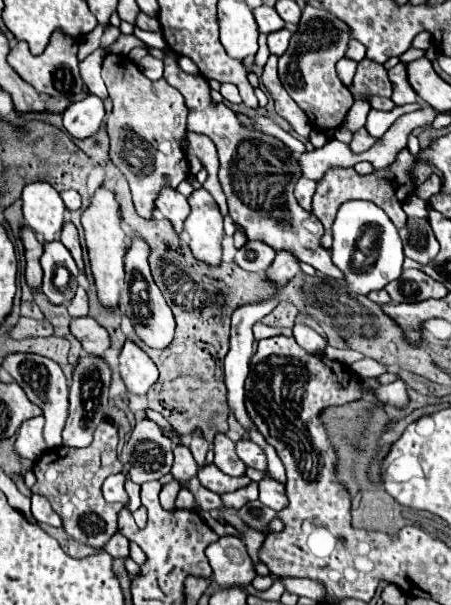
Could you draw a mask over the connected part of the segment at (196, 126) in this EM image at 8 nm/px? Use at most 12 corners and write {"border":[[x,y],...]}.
{"border":[[170,53],[164,79],[186,131],[218,147],[234,223],[332,279],[322,223],[294,197],[298,155],[242,127],[208,81]]}

